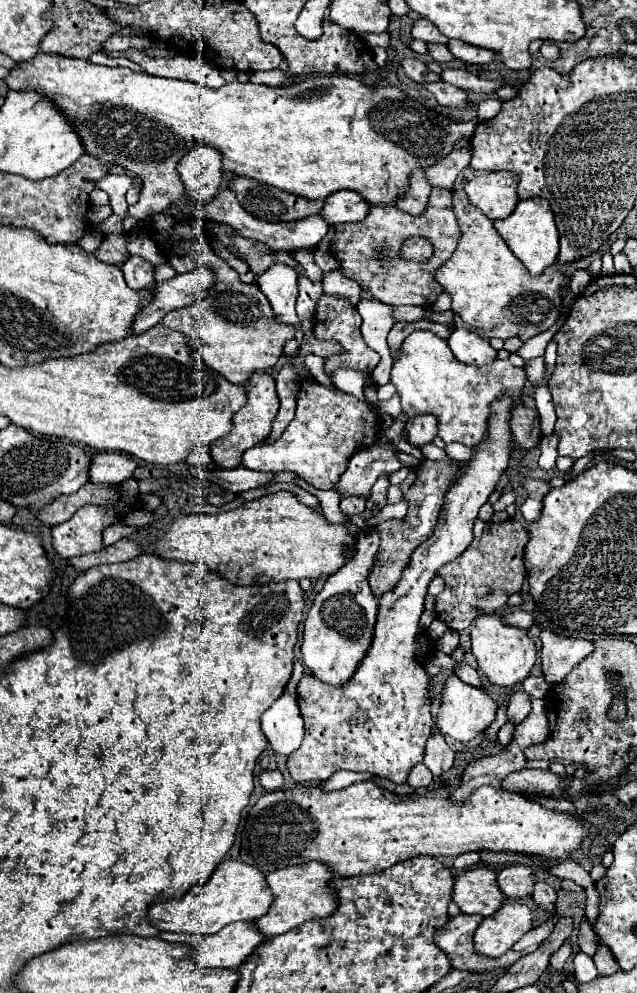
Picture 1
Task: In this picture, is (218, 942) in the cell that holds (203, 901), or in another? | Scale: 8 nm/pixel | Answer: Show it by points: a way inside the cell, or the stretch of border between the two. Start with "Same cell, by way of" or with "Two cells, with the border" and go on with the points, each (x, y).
Two cells, with the border (160, 932), (207, 936), (218, 933), (223, 927), (237, 921), (253, 922)

